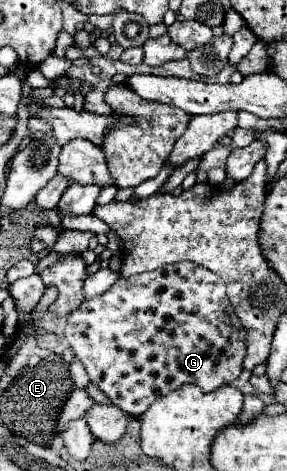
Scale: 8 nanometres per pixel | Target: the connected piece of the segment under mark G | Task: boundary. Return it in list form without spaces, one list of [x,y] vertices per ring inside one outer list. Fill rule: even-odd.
[[[178,262],[178,264],[170,264],[152,272],[144,272],[144,274],[136,274],[130,278],[118,278],[114,282],[114,286],[110,290],[106,290],[100,296],[94,296],[90,300],[84,300],[82,306],[78,310],[74,310],[68,316],[68,324],[66,324],[66,340],[72,346],[76,358],[84,364],[88,378],[92,384],[96,384],[100,388],[100,392],[104,392],[112,404],[116,404],[120,410],[124,410],[130,416],[140,416],[142,412],[146,412],[146,408],[156,400],[162,398],[164,394],[168,394],[170,390],[176,390],[182,384],[196,384],[202,388],[202,392],[212,392],[214,388],[226,386],[232,380],[236,380],[242,372],[242,360],[246,356],[246,330],[242,326],[242,322],[238,320],[234,306],[230,304],[228,296],[226,296],[226,284],[222,284],[222,278],[216,276],[214,272],[210,272],[208,268],[202,268],[198,264],[192,262]]]

